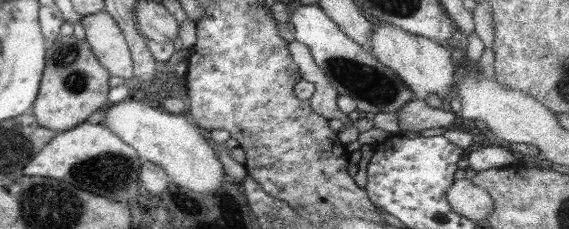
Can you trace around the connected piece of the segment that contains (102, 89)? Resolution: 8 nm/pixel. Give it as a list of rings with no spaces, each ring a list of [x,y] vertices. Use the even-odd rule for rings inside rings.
[[[58,36],[45,50],[45,67],[30,112],[48,130],[70,130],[80,124],[107,100],[108,71],[96,60],[85,39]]]

